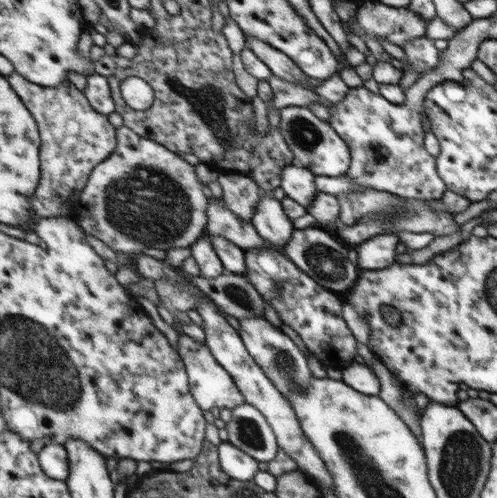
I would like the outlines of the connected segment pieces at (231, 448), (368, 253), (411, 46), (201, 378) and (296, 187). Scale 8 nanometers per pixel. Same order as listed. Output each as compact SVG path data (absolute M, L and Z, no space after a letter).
M219 444L219 462L222 469L232 478L240 481L253 480L260 470L260 464L255 458L236 448L233 444Z
M382 234L362 244L362 252L358 250L358 268L361 270L378 270L396 263L396 234Z
M427 36L415 38L405 42L404 46L400 46L405 54L406 60L399 61L400 69L416 71L416 74L426 74L430 70L436 70L438 65L438 50L434 48L434 40Z
M180 334L177 352L182 358L182 362L186 364L186 372L190 378L190 392L201 408L204 410L210 410L210 408L233 409L246 402L242 391L239 386L236 386L228 370L211 354L210 348L206 347L204 343L194 341L188 335Z
M294 164L283 166L280 188L284 190L286 197L298 202L306 210L318 194L315 185L315 174L307 168Z

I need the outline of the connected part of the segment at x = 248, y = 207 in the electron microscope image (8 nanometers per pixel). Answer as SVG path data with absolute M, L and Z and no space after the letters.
M230 169L221 170L217 181L223 188L222 200L225 208L232 211L238 219L251 222L254 217L254 205L258 205L261 199L256 182Z

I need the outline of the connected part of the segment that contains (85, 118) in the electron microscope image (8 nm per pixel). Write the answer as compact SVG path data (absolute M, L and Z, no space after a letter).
M14 71L8 76L12 89L38 123L42 136L42 149L39 159L42 162L42 176L36 190L31 193L32 209L42 217L58 217L64 206L72 208L75 194L80 194L86 186L92 169L117 148L117 136L108 116L92 109L83 92L72 82L66 86L46 88L33 84Z

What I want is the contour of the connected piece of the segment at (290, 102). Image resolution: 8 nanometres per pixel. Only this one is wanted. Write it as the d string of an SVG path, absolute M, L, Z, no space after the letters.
M270 76L267 82L274 91L274 99L266 103L268 109L280 110L288 106L308 107L318 101L318 96L314 92L310 92L310 89L294 86L278 76Z

